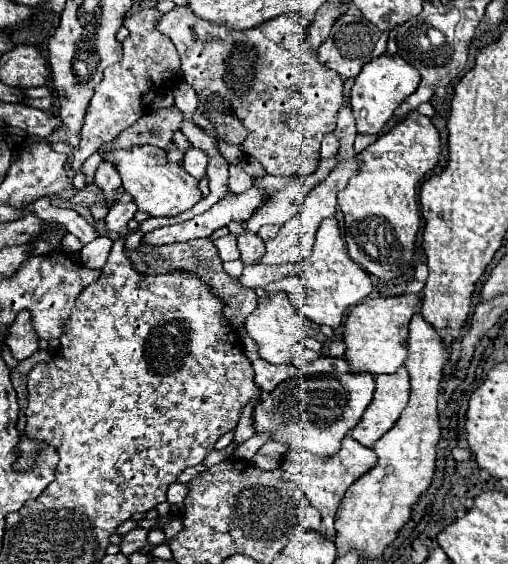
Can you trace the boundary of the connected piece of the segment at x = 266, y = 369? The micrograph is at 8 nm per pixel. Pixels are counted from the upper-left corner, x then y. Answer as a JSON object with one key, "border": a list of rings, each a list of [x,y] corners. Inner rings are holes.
{"border":[[[254,358],[252,360],[252,368],[254,368],[254,382],[264,390],[270,392],[274,390],[274,386],[278,386],[282,380],[292,378],[296,374],[296,366],[294,364],[270,364],[262,358]]]}

